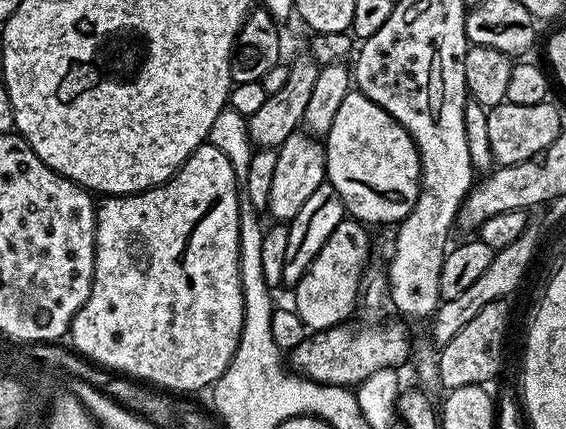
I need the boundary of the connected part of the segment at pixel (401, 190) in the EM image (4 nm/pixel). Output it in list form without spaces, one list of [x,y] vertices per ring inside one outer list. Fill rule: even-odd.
[[[353,90],[346,94],[346,98],[342,98],[334,126],[330,126],[326,137],[326,180],[344,199],[344,207],[351,219],[368,226],[396,226],[408,217],[410,210],[414,210],[414,202],[420,193],[420,153],[416,151],[412,135],[389,112],[370,102],[370,98],[366,98],[359,90]]]

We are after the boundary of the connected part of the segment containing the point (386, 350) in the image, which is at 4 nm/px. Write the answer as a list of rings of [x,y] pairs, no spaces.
[[[396,320],[390,321],[388,325],[345,322],[336,324],[333,328],[324,328],[321,332],[312,332],[298,347],[291,349],[291,367],[307,380],[345,386],[357,386],[378,370],[399,369],[400,364],[407,360],[409,363],[414,347],[412,348],[412,340],[408,337],[409,325]]]

